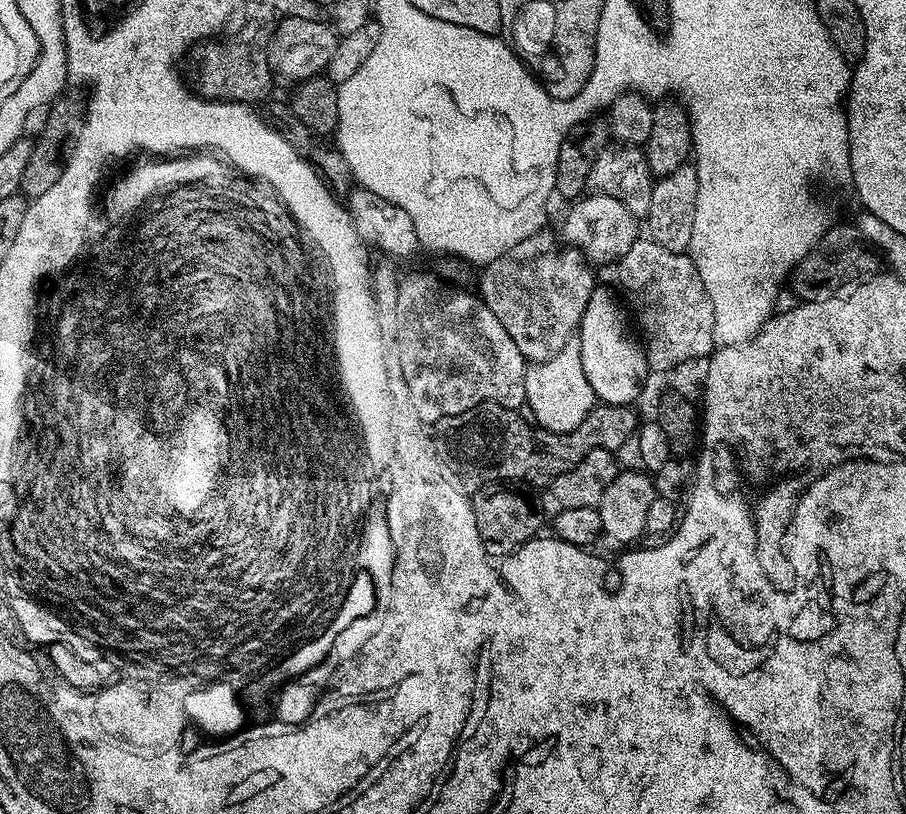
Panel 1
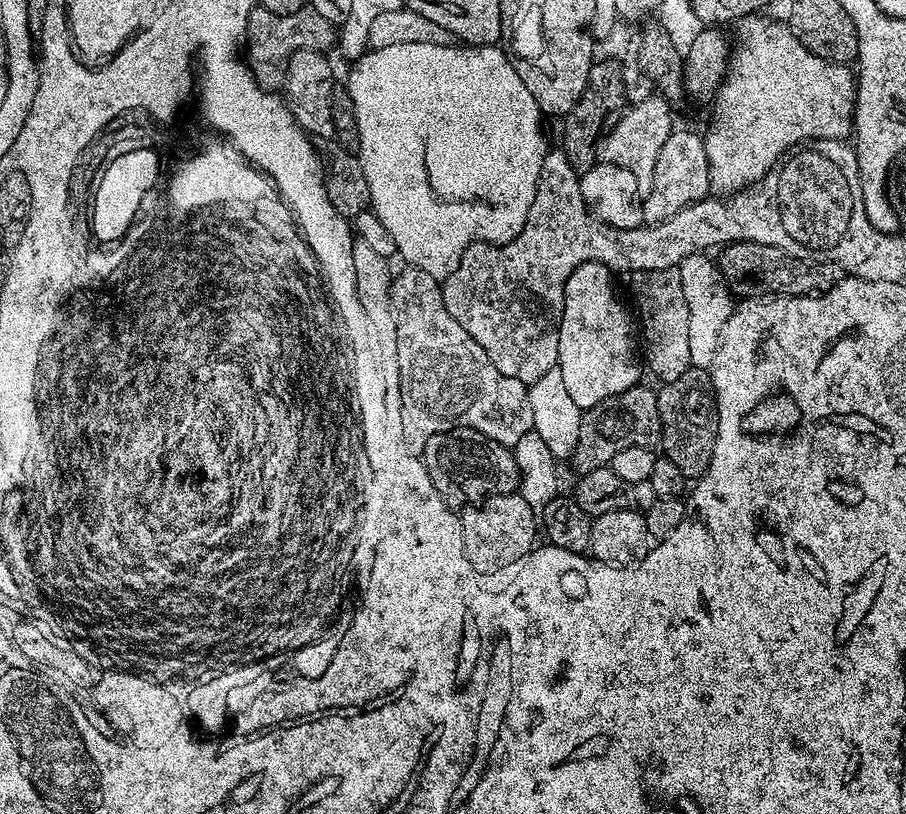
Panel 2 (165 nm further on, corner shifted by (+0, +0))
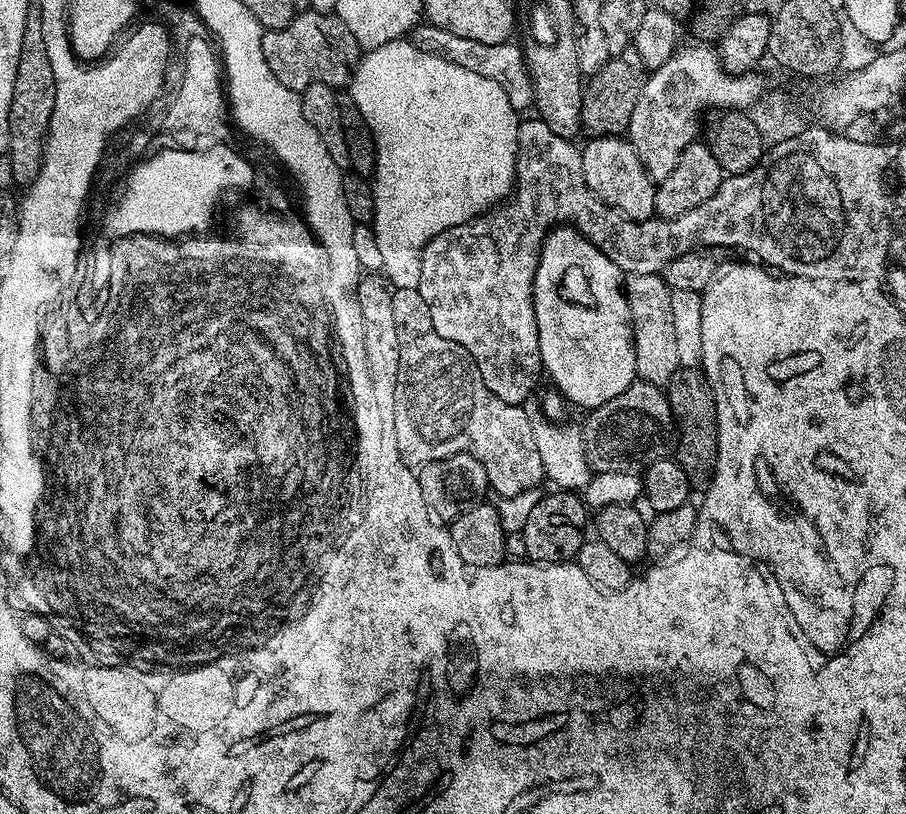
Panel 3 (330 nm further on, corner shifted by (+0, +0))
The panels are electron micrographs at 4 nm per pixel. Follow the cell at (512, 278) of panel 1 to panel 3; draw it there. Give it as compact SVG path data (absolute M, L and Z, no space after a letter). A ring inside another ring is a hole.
M524 118L520 122L516 182L511 197L483 216L476 216L438 234L420 253L419 292L430 310L434 330L438 330L442 338L458 342L458 346L467 350L478 366L478 374L482 374L484 385L502 398L502 402L523 405L524 399L535 390L540 376L542 380L544 363L538 346L532 287L544 239L557 226L577 228L625 274L663 273L664 267L674 258L701 246L721 250L741 248L761 265L785 276L800 276L806 282L840 282L848 274L869 273L883 264L884 248L826 248L826 220L830 222L828 226L832 226L832 222L838 222L840 214L838 194L822 168L808 156L792 156L780 162L770 178L766 176L766 166L761 160L746 174L725 175L718 190L710 194L702 206L694 206L694 210L686 210L686 214L678 214L669 220L631 220L602 202L592 193L590 186L586 186L581 149L575 148L577 145L573 141L558 138L546 122L531 119Z

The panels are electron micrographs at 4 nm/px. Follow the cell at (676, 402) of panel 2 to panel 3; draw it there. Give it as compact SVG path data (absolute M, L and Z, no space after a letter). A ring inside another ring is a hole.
M681 367L668 381L666 391L678 433L674 441L674 458L682 470L686 470L686 478L693 490L707 490L718 462L718 410L714 388L710 386L703 367Z

